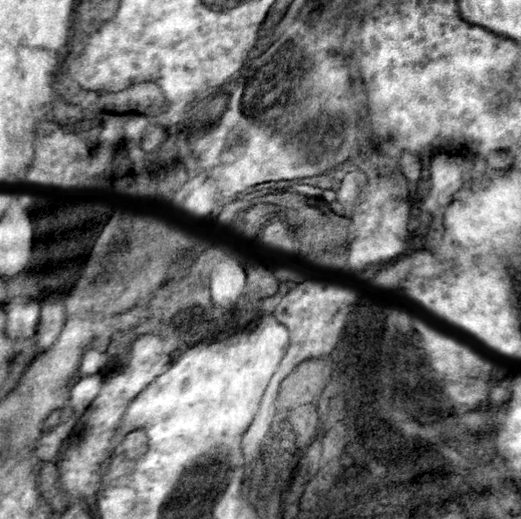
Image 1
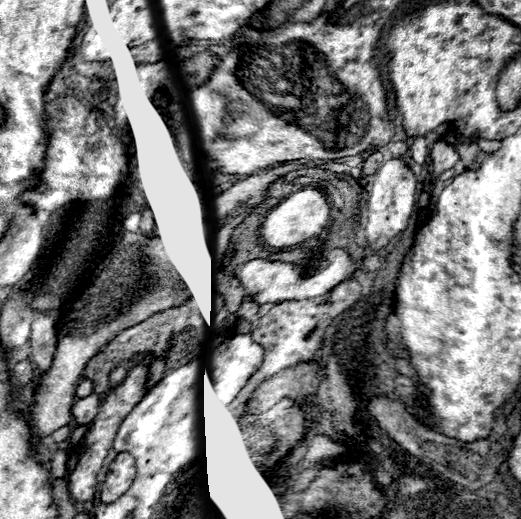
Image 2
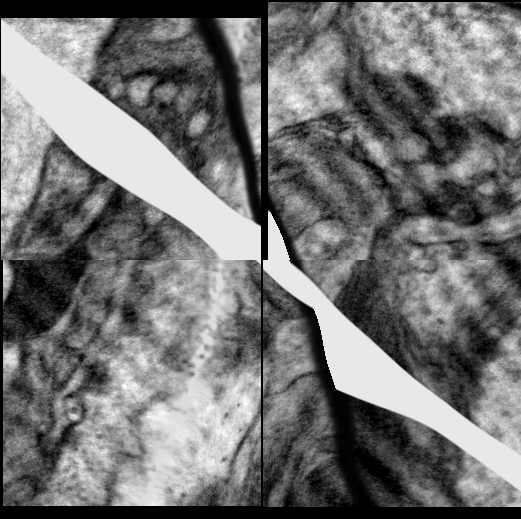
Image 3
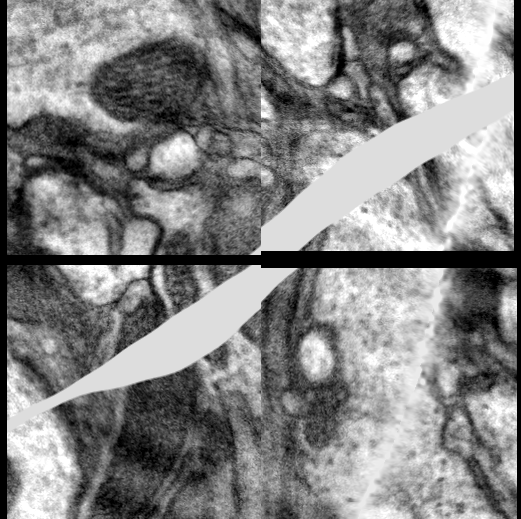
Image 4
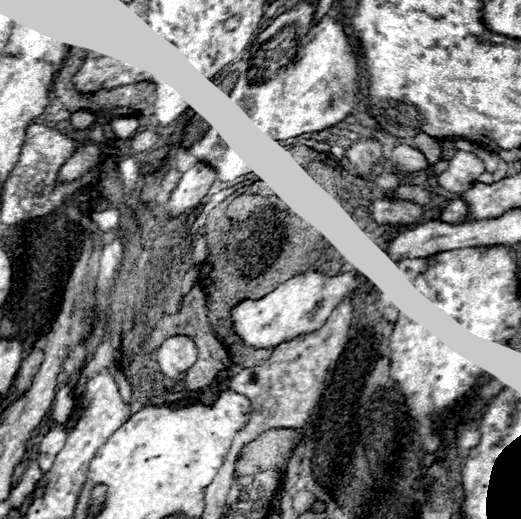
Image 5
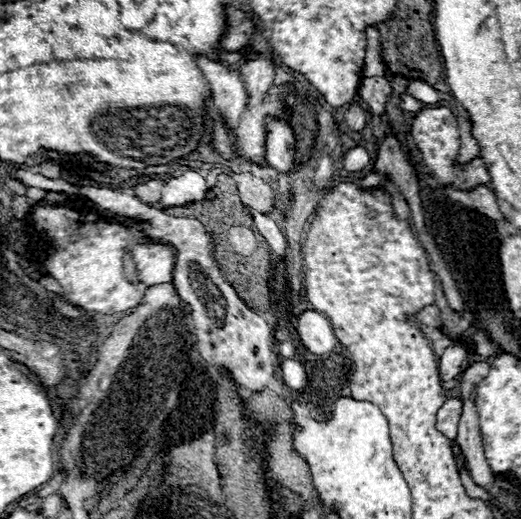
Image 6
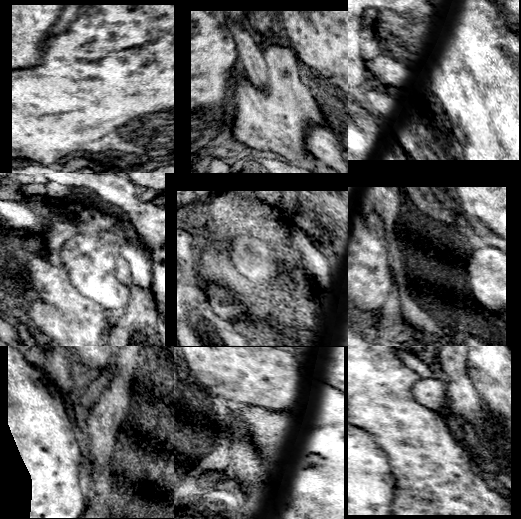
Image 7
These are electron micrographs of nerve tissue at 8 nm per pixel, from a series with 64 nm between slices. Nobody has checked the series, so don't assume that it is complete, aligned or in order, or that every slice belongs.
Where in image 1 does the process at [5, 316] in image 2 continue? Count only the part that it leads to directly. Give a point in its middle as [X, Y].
[23, 316]

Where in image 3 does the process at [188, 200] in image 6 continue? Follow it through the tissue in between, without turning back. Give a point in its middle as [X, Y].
[346, 139]

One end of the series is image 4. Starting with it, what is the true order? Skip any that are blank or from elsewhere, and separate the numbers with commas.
4, 6, 7, 3, 5, 1, 2

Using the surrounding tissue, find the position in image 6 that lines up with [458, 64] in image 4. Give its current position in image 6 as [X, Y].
[470, 118]

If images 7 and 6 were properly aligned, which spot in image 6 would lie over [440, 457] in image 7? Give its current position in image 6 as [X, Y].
[441, 482]

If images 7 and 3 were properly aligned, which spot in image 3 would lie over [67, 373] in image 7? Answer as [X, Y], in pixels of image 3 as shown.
[458, 343]

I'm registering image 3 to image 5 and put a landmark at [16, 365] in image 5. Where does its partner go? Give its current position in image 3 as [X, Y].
[20, 349]

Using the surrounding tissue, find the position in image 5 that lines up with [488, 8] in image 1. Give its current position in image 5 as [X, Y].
[511, 16]

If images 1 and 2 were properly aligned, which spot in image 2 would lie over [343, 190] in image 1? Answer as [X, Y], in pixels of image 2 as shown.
[367, 168]

